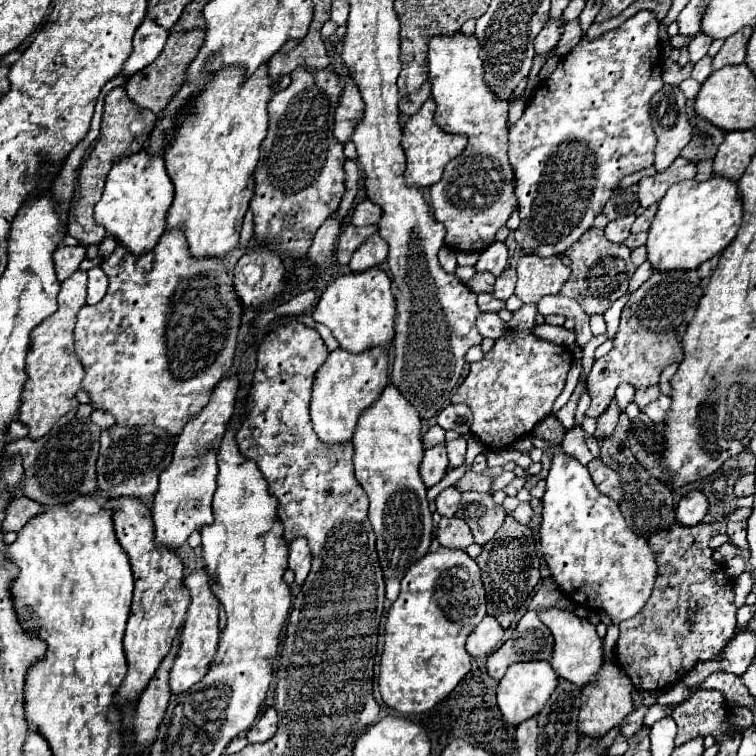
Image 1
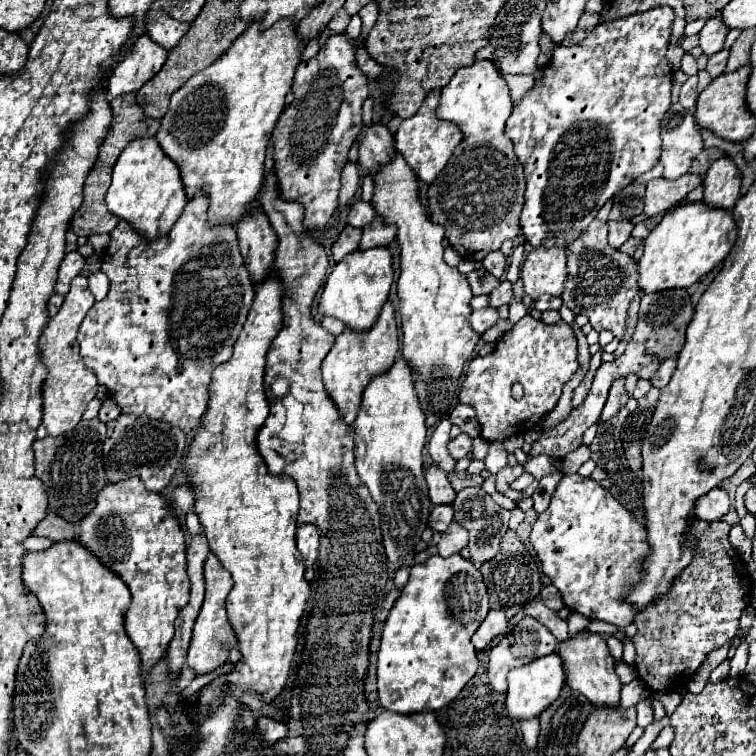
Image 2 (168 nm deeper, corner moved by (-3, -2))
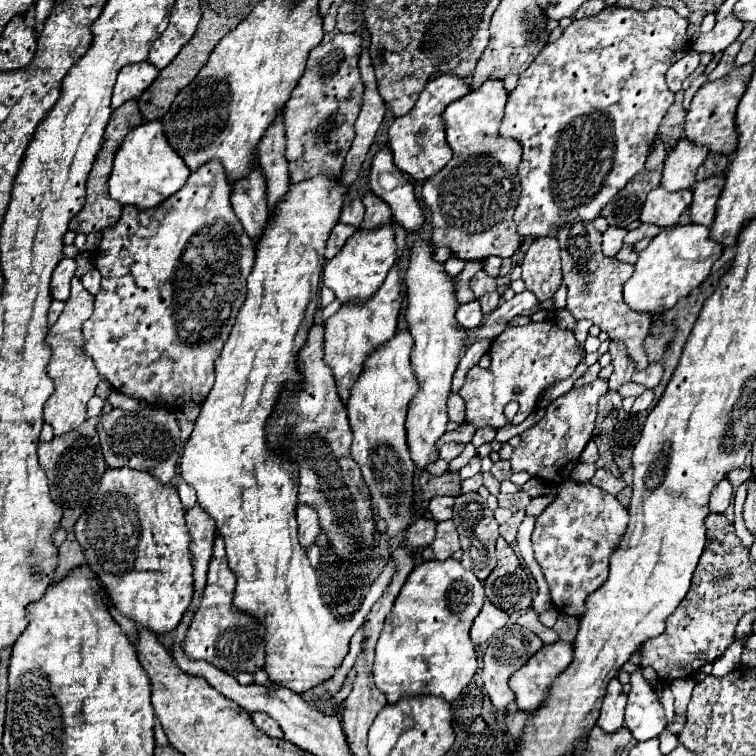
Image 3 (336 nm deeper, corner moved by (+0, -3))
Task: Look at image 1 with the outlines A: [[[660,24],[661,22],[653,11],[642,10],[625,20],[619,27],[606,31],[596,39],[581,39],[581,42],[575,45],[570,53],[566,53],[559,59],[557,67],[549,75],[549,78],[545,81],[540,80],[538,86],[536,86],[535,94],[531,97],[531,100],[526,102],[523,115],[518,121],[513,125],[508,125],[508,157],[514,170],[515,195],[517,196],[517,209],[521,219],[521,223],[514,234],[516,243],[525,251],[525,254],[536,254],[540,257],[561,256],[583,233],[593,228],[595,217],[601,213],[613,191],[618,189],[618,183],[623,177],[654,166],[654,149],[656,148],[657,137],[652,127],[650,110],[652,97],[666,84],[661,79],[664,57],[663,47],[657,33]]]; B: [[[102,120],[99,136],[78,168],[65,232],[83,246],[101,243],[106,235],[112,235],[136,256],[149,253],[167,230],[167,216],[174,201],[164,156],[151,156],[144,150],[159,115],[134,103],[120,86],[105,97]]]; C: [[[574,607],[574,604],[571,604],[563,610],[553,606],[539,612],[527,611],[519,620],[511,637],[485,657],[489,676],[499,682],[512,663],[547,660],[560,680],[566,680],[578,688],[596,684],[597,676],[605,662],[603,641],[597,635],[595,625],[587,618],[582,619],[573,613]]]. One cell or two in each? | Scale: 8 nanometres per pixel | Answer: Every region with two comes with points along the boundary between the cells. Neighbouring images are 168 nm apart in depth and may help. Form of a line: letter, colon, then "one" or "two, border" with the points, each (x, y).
A: one
B: two, border (143, 150), (126, 155), (106, 174), (101, 196), (93, 207), (93, 218), (108, 234)
C: two, border (538, 612), (538, 617), (552, 635), (553, 645), (550, 660)

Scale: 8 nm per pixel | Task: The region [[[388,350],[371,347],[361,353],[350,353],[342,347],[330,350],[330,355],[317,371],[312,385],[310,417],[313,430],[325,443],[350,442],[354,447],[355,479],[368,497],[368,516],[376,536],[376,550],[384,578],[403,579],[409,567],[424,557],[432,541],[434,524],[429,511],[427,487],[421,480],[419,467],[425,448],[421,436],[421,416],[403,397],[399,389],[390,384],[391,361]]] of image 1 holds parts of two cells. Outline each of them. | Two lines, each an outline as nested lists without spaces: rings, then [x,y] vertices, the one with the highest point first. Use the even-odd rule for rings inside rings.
[[[342,347],[330,355],[317,371],[312,385],[310,417],[313,430],[325,443],[350,442],[361,411],[370,407],[387,384],[390,384],[391,361],[388,350],[371,347],[361,353],[350,353]]]
[[[387,384],[370,407],[361,411],[350,440],[354,447],[353,466],[355,479],[368,497],[368,516],[376,536],[376,550],[384,578],[403,579],[409,567],[424,557],[432,541],[434,524],[429,511],[427,487],[421,480],[419,467],[425,448],[421,436],[421,416],[393,384]]]

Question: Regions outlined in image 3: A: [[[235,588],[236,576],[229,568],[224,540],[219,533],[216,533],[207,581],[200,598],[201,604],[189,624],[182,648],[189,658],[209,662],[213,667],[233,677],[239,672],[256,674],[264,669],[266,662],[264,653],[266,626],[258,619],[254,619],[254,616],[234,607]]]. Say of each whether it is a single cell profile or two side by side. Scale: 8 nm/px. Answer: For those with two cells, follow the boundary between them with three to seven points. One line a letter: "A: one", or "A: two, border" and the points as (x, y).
A: one

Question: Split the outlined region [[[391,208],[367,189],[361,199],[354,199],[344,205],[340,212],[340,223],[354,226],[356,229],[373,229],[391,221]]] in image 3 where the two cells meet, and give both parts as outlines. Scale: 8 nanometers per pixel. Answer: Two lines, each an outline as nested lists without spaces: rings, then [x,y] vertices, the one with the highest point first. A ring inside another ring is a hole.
[[[367,189],[361,200],[363,207],[365,207],[365,214],[360,228],[373,229],[391,221],[391,208],[379,196],[374,195],[373,191]]]
[[[354,199],[350,204],[344,205],[340,212],[340,223],[354,226],[358,229],[364,220],[365,207],[361,199]]]

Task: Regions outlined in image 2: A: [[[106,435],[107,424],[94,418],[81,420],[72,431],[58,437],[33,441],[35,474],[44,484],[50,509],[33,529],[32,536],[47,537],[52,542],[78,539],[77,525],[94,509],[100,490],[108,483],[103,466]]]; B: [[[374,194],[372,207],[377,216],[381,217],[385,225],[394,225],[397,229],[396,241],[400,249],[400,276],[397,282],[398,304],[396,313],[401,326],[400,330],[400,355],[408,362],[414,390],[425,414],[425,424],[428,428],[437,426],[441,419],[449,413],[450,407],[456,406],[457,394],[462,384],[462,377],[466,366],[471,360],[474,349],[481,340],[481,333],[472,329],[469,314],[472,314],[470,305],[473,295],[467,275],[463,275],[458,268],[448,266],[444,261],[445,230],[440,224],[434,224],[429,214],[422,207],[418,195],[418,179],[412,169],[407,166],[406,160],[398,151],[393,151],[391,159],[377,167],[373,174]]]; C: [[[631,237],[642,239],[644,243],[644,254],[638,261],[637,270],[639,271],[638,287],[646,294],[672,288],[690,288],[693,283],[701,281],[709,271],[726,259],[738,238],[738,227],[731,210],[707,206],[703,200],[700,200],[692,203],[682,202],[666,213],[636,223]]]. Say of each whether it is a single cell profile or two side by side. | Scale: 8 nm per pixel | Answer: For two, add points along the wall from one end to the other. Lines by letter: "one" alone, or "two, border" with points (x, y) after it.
A: two, border (49, 509), (63, 518), (76, 525)
B: one
C: two, border (663, 214), (653, 227), (643, 240)

